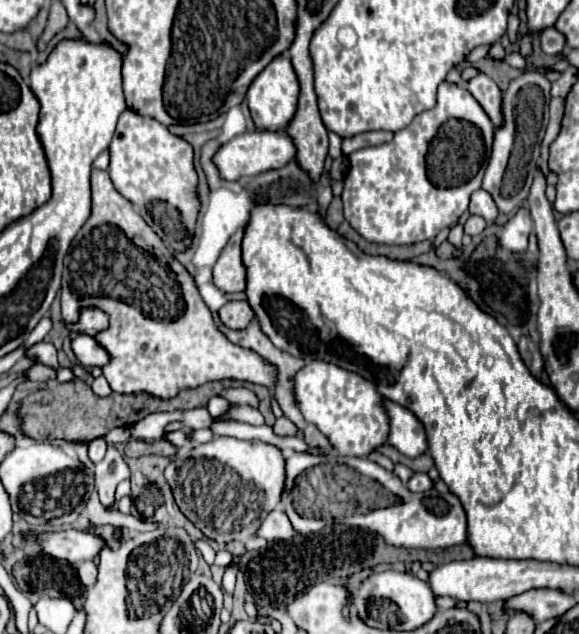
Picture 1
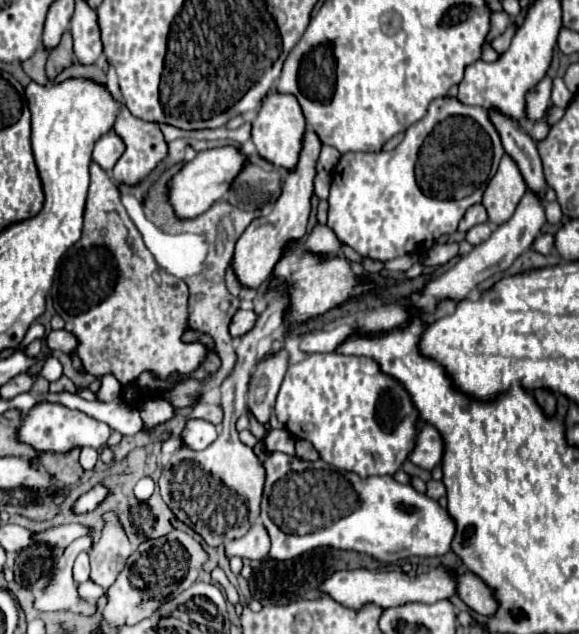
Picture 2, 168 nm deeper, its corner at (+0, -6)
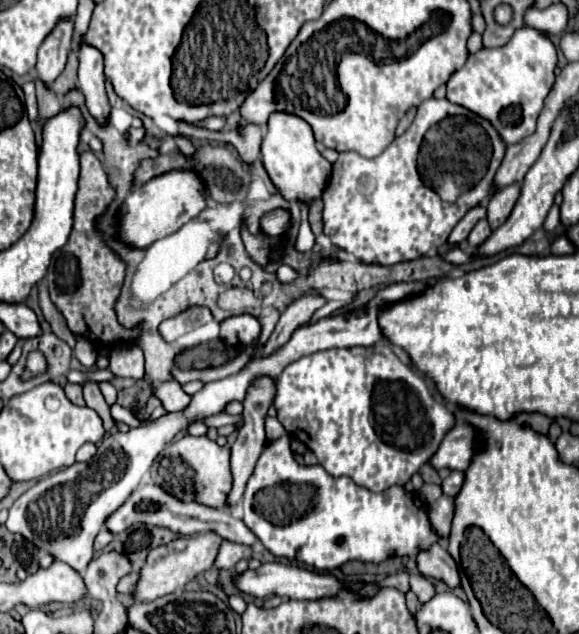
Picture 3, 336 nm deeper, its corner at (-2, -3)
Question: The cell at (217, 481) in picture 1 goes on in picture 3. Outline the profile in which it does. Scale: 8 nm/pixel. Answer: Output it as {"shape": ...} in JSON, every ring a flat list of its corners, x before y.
{"shape":[[184,435,160,451,160,455,150,467,150,477,156,485,160,485,164,491,176,495,182,501,198,501,202,505,222,509,226,507,224,499,232,487,230,449,220,447,208,437]]}

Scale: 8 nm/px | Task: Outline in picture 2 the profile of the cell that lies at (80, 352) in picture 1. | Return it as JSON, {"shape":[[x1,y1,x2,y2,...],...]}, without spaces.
{"shape":[[52,330,48,334,48,346,52,350,60,350,64,354,78,352,78,340,74,340,74,336,70,336,70,332,66,332,66,330]]}

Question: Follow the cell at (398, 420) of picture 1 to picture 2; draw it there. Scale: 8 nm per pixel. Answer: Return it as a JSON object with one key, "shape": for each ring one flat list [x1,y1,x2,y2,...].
{"shape":[[418,424,418,436,414,440,414,448,408,460,418,468,432,470,434,466,440,464,442,450,444,450,444,444,438,430,430,424]]}

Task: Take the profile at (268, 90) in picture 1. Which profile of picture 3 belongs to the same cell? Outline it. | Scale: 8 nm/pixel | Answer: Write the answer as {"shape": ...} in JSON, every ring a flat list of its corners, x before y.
{"shape":[[272,113,268,121,268,133,262,141,262,155,270,181,286,201,296,199,298,203,310,205,312,201,322,197,332,165,318,153,312,127,304,119,288,113]]}

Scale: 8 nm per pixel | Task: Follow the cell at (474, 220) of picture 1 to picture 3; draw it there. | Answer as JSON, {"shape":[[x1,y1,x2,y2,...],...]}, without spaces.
{"shape":[[480,219,478,223,476,223,476,227,472,229,472,233,468,235,468,243,470,243,470,247,480,247,488,237,490,237,490,233,492,233,492,229,490,229,490,225,488,225,488,221,486,219]]}

